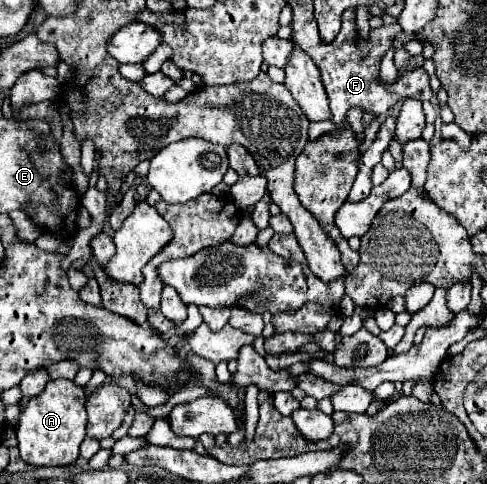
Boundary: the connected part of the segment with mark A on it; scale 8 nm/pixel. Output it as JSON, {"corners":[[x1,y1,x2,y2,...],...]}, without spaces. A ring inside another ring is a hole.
{"corners":[[56,379,56,381,48,381,46,389,32,397,28,401,28,407,20,413,20,423,16,427,16,435,18,435,18,449,20,449,20,457,34,465,34,467,64,467,64,465,74,465,76,459,80,457,80,443,86,437,86,393,84,387,78,387,74,381,68,379]]}

